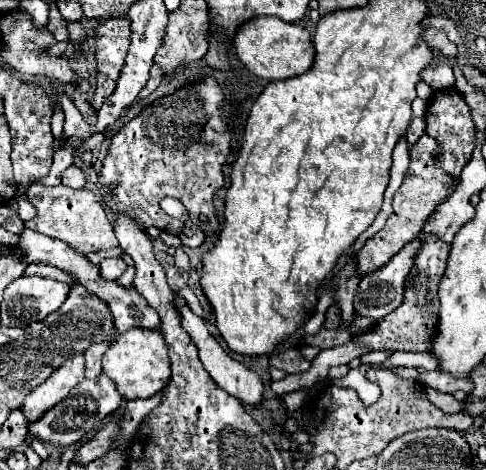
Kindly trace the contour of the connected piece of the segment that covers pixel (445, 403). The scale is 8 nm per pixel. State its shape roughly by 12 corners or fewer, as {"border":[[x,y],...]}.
{"border":[[426,386],[428,396],[440,410],[454,414],[462,402]]}

